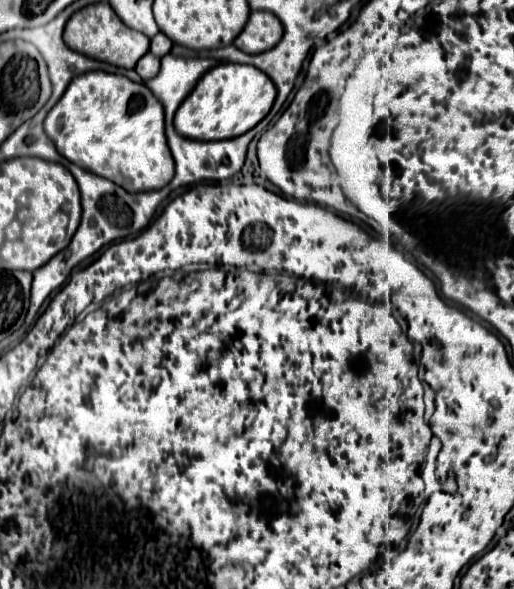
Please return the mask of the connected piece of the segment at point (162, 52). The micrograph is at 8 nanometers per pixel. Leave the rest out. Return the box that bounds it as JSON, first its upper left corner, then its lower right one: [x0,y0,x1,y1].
[150,32,172,58]

